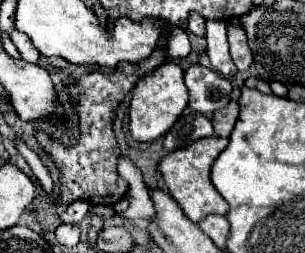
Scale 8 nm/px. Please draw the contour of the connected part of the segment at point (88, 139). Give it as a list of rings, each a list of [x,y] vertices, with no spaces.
[[[155,51],[149,61],[143,61],[141,65],[125,65],[121,63],[115,73],[91,73],[83,75],[79,81],[69,83],[69,93],[73,101],[77,103],[79,111],[79,127],[81,127],[81,141],[73,147],[63,147],[61,143],[51,141],[45,133],[37,133],[37,141],[55,157],[57,167],[61,169],[61,195],[59,203],[71,203],[75,199],[83,199],[91,205],[115,205],[125,193],[127,183],[117,175],[117,155],[119,145],[115,141],[111,119],[115,117],[115,109],[119,101],[131,91],[131,87],[137,83],[139,77],[153,71],[157,65],[165,61],[163,51]]]

